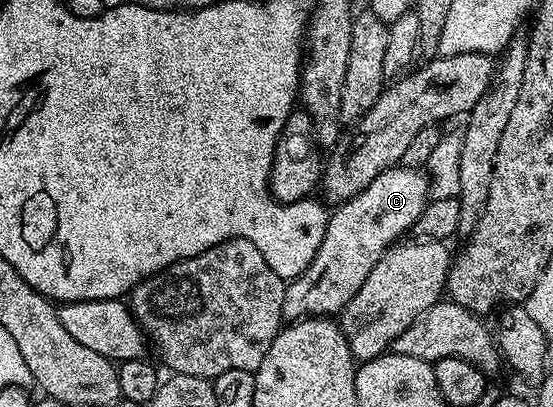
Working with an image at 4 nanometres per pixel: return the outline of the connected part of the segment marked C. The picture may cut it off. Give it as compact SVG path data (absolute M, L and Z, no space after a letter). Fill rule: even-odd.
M398 164L390 170L385 170L379 176L375 176L375 180L371 180L371 184L367 184L367 188L363 188L363 192L340 203L330 213L325 239L323 244L319 244L319 252L315 252L315 260L298 278L292 279L286 285L282 319L300 320L310 316L340 315L341 311L345 309L345 305L355 296L355 292L359 292L359 288L363 288L363 280L367 280L367 276L371 276L371 268L375 268L375 264L379 264L385 251L398 239L405 236L400 236L400 234L405 234L408 230L410 233L416 227L419 216L431 198L429 184L430 179L421 170L409 170Z

